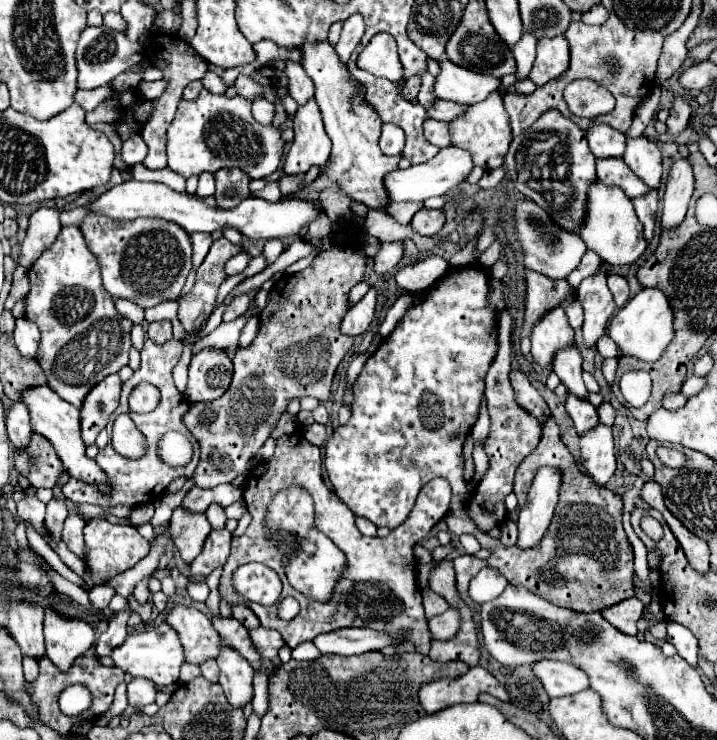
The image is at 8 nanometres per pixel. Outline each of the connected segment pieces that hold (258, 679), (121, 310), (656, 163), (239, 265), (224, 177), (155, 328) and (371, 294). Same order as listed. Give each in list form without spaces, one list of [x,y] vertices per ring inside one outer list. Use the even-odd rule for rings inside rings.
[[[264,668],[254,672],[254,712],[264,714],[268,710],[268,674]]]
[[[116,300],[114,304],[116,304],[118,314],[122,314],[124,318],[132,320],[134,324],[140,324],[140,322],[142,322],[144,310],[142,310],[138,304],[134,304],[134,302],[130,302],[130,300]]]
[[[646,136],[626,138],[624,162],[634,170],[636,176],[646,182],[646,186],[658,188],[662,176],[662,156],[660,148],[652,140]]]
[[[240,252],[240,254],[236,254],[234,258],[230,258],[228,262],[226,262],[226,274],[228,276],[234,276],[234,274],[240,274],[240,272],[244,272],[244,268],[250,264],[250,256],[246,254],[246,252]]]
[[[218,170],[214,174],[216,178],[216,200],[222,208],[234,208],[236,204],[240,204],[246,196],[250,196],[250,178],[246,178],[246,174],[242,174],[240,170]]]
[[[160,320],[160,322],[152,322],[148,326],[148,336],[154,342],[166,342],[172,338],[172,324],[168,320]]]
[[[370,286],[368,294],[358,304],[354,304],[354,308],[350,308],[350,312],[346,314],[342,322],[342,332],[350,336],[364,334],[374,318],[374,304],[376,304],[376,286]]]

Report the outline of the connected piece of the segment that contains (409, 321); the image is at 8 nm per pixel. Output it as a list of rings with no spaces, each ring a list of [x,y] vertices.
[[[480,264],[450,268],[436,288],[404,314],[390,338],[386,338],[364,364],[354,382],[356,400],[352,404],[352,418],[346,426],[334,430],[324,448],[324,454],[334,454],[334,470],[342,470],[342,474],[334,474],[336,494],[356,516],[364,516],[376,526],[396,528],[408,518],[420,488],[436,476],[450,482],[450,510],[466,506],[468,486],[462,478],[462,444],[478,418],[484,376],[498,350],[498,324],[488,310],[486,292],[486,272]]]

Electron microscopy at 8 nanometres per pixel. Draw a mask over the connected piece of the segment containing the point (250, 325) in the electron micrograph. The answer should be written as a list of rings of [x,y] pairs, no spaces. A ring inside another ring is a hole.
[[[250,318],[242,330],[240,346],[250,346],[250,342],[256,338],[256,334],[258,334],[258,318]]]

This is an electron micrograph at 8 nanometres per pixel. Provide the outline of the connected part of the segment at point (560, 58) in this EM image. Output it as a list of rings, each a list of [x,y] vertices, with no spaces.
[[[564,36],[542,38],[542,40],[538,40],[536,60],[534,60],[534,66],[528,74],[528,78],[536,86],[542,86],[542,84],[562,76],[568,68],[568,62],[570,62],[570,50],[568,50],[568,42]]]

